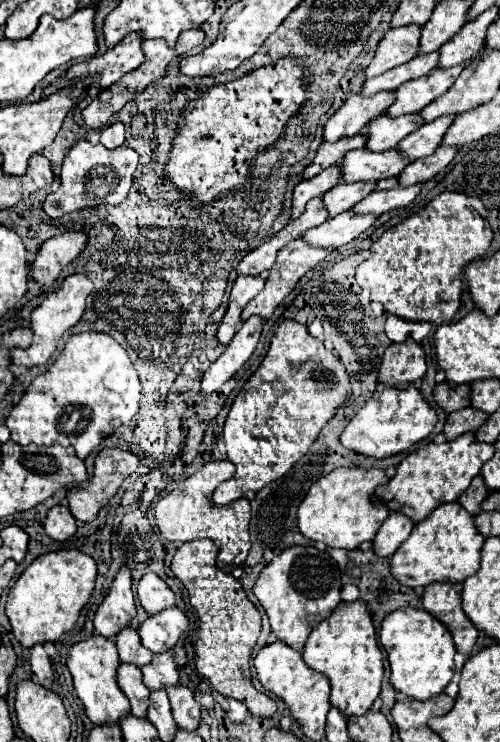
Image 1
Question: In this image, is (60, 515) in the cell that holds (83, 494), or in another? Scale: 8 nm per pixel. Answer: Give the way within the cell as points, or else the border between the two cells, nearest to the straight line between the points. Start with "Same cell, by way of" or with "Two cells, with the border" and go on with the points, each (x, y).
Two cells, with the border (65, 501), (67, 502), (69, 510), (71, 510), (71, 512), (73, 513), (73, 516), (78, 520), (78, 523)

